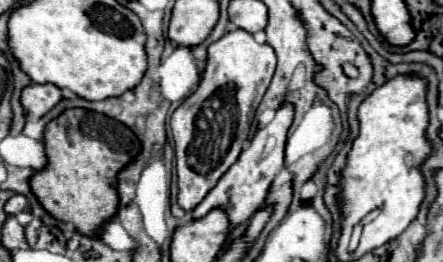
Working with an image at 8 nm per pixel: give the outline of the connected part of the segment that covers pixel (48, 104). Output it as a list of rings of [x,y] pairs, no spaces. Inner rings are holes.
[[[31,83],[21,91],[21,105],[27,115],[43,117],[49,109],[53,109],[63,99],[61,91],[55,85],[39,85]]]

